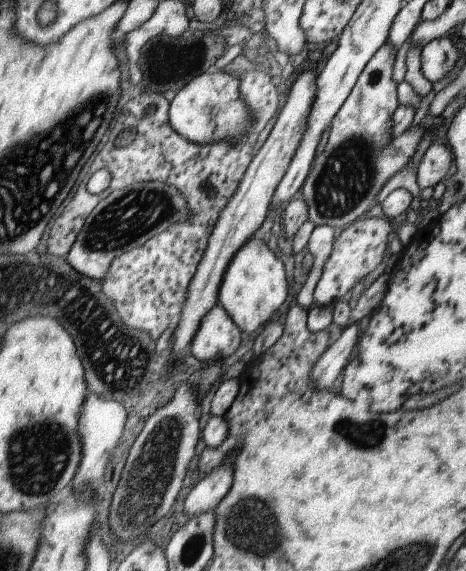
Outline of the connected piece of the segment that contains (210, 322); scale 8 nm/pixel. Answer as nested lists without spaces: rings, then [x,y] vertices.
[[[215,304],[213,312],[201,324],[199,332],[195,334],[192,354],[209,364],[213,360],[222,360],[230,357],[241,344],[242,330],[231,320],[221,304]]]

